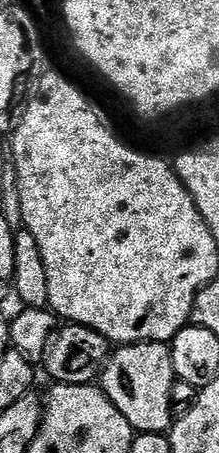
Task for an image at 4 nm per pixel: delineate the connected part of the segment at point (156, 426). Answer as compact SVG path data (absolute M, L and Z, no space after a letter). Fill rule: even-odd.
M129 343L108 358L101 372L101 390L117 405L121 417L137 433L167 433L173 426L172 393L176 382L171 348L165 343Z

